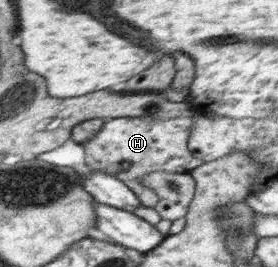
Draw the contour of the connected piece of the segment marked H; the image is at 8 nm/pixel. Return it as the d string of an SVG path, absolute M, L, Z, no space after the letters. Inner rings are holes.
M193 116L169 119L123 117L106 120L106 124L95 133L95 137L91 137L91 140L82 144L86 168L99 169L107 174L115 175L131 192L135 193L143 206L154 208L159 202L158 194L143 183L143 178L157 170L183 174L198 168L201 162L195 160L195 154L187 150L187 138L190 138L194 126Z

